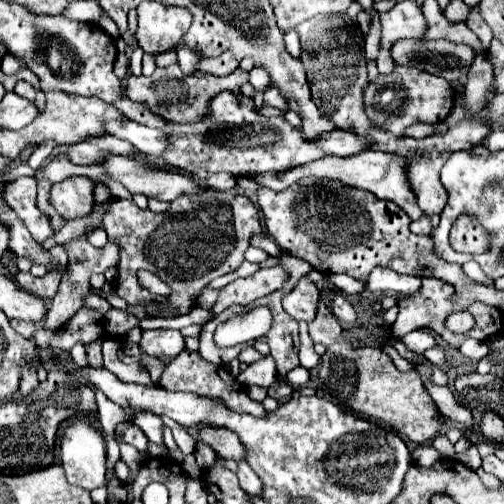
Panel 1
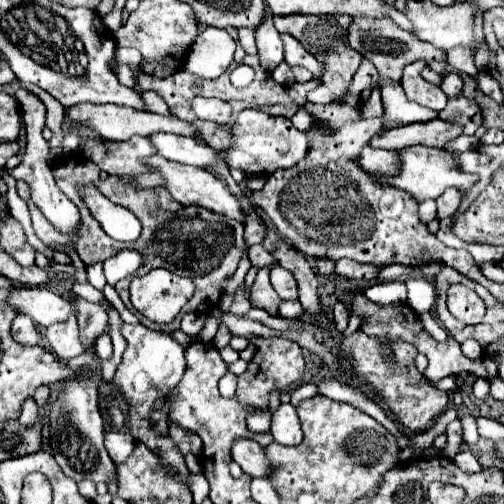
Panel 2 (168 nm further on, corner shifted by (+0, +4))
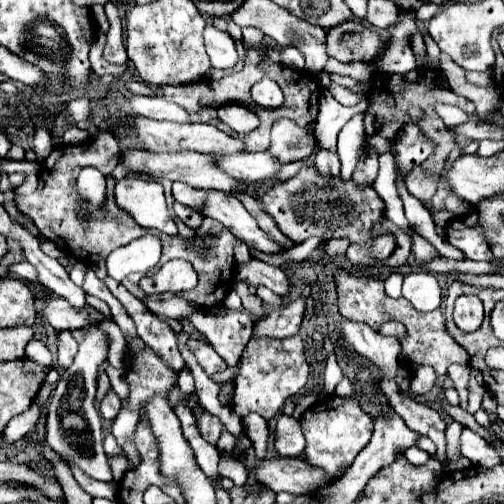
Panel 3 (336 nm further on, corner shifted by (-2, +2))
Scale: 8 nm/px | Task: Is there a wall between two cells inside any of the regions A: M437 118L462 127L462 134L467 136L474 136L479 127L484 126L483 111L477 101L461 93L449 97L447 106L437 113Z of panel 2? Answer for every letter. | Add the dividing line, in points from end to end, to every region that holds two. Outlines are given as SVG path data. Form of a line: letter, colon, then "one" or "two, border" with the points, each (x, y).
A: one

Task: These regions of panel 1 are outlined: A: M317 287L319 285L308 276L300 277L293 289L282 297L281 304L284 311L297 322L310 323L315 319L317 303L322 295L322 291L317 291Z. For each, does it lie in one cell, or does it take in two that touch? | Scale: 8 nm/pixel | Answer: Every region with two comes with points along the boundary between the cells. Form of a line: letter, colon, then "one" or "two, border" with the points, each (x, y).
A: one

